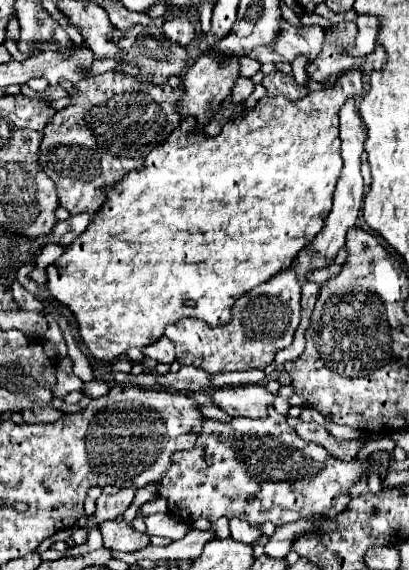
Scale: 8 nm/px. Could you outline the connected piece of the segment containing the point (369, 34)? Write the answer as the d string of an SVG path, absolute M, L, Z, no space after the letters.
M359 16L357 18L357 38L353 46L349 48L349 56L365 56L371 54L371 46L375 50L375 40L377 40L377 30L379 30L379 20L375 16Z

